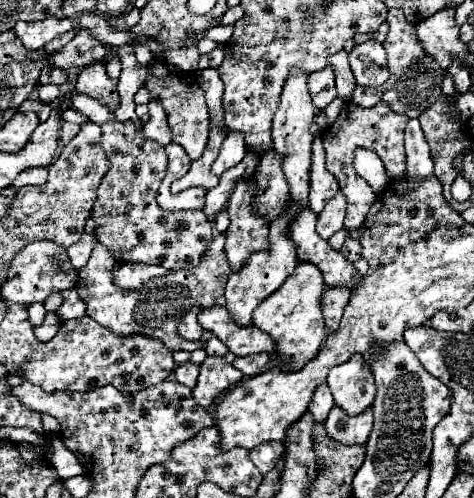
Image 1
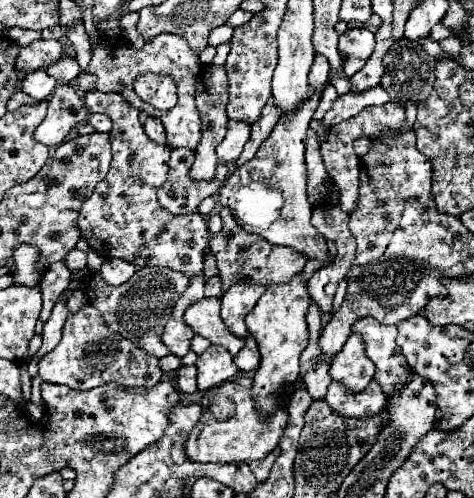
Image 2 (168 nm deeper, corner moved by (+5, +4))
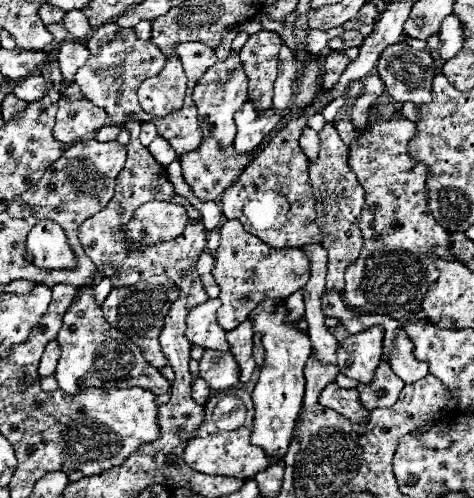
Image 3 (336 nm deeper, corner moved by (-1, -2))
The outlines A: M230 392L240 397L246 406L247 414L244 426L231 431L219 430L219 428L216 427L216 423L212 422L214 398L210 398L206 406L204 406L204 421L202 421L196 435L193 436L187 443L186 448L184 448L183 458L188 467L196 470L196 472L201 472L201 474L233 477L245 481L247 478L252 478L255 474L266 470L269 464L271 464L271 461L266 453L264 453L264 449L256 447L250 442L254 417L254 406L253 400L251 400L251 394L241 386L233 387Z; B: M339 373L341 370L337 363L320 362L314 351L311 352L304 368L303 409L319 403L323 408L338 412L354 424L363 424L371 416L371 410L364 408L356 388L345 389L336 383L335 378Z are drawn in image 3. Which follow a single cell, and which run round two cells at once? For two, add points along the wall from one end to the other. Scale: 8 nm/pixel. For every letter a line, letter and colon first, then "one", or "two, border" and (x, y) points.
A: one
B: two, border (334, 381), (329, 381), (321, 389), (317, 397), (318, 402)

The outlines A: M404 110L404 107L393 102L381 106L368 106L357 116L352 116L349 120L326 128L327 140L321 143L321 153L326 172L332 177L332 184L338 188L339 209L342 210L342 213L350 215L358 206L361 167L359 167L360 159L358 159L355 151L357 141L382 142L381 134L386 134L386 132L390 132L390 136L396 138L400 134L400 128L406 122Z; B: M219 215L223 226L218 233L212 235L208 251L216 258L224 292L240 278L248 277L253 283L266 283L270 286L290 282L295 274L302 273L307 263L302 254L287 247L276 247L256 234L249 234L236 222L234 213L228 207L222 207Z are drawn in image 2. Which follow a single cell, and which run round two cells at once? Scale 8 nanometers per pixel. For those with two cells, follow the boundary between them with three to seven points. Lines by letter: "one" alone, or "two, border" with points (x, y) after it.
A: one
B: one

